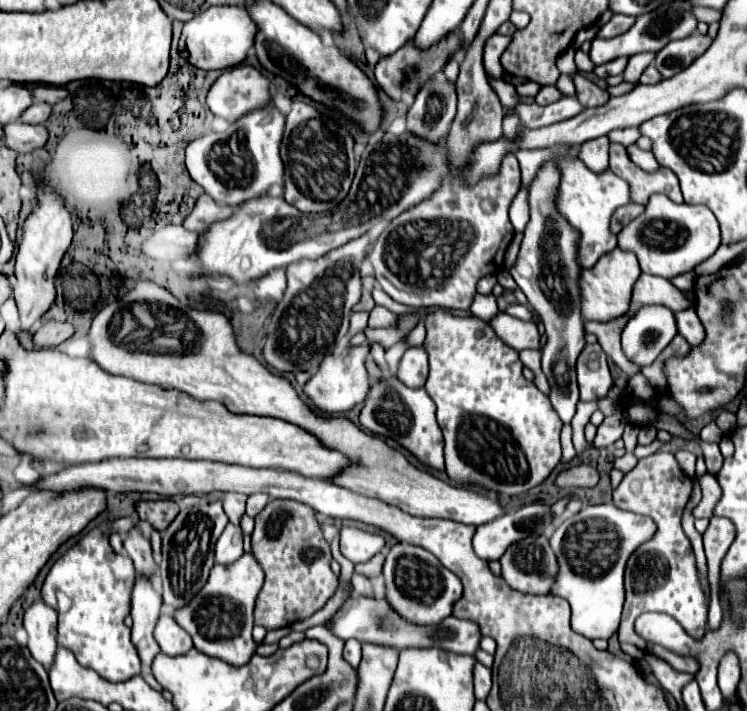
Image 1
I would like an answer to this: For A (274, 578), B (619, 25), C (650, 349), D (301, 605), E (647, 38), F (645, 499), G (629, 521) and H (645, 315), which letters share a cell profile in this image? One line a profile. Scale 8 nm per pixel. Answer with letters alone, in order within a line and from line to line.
A D
B
C H
E
F
G

